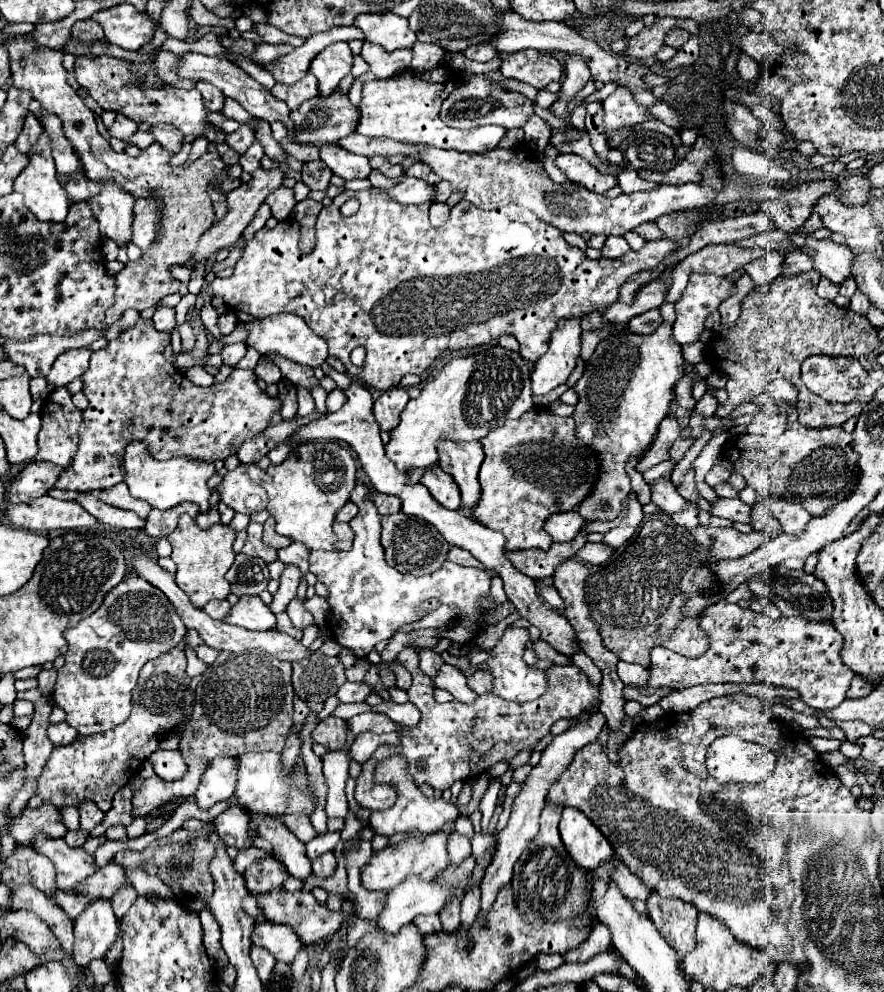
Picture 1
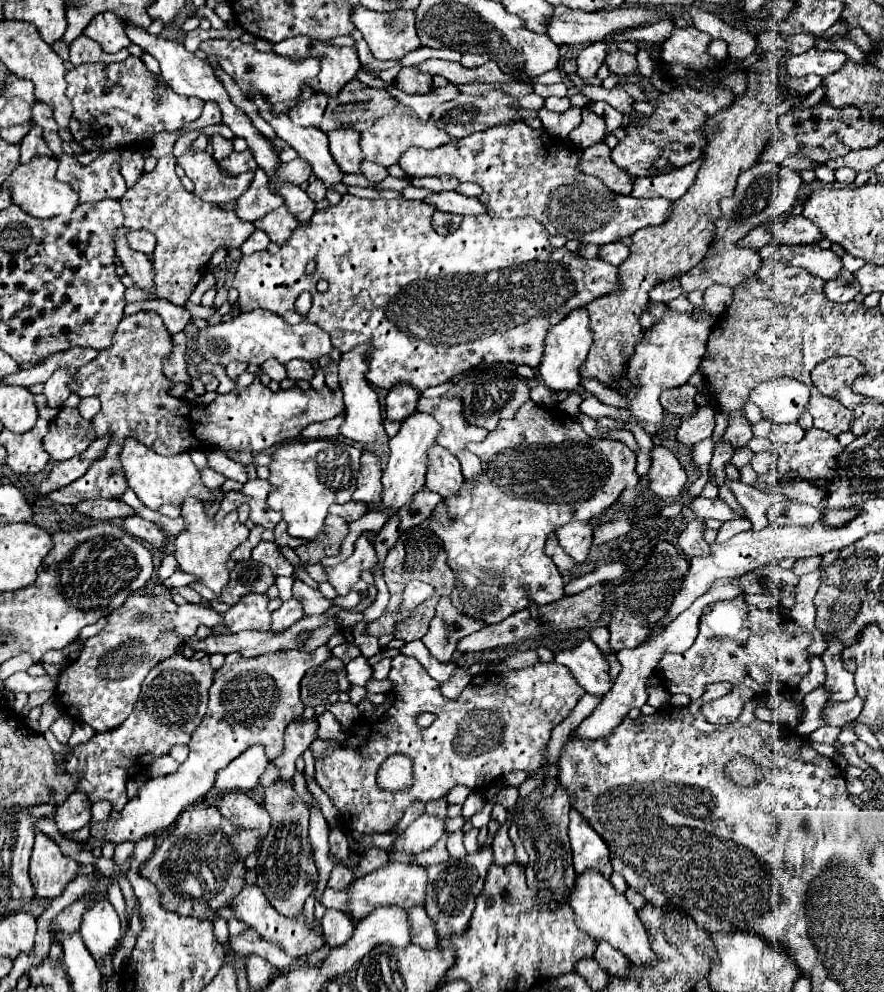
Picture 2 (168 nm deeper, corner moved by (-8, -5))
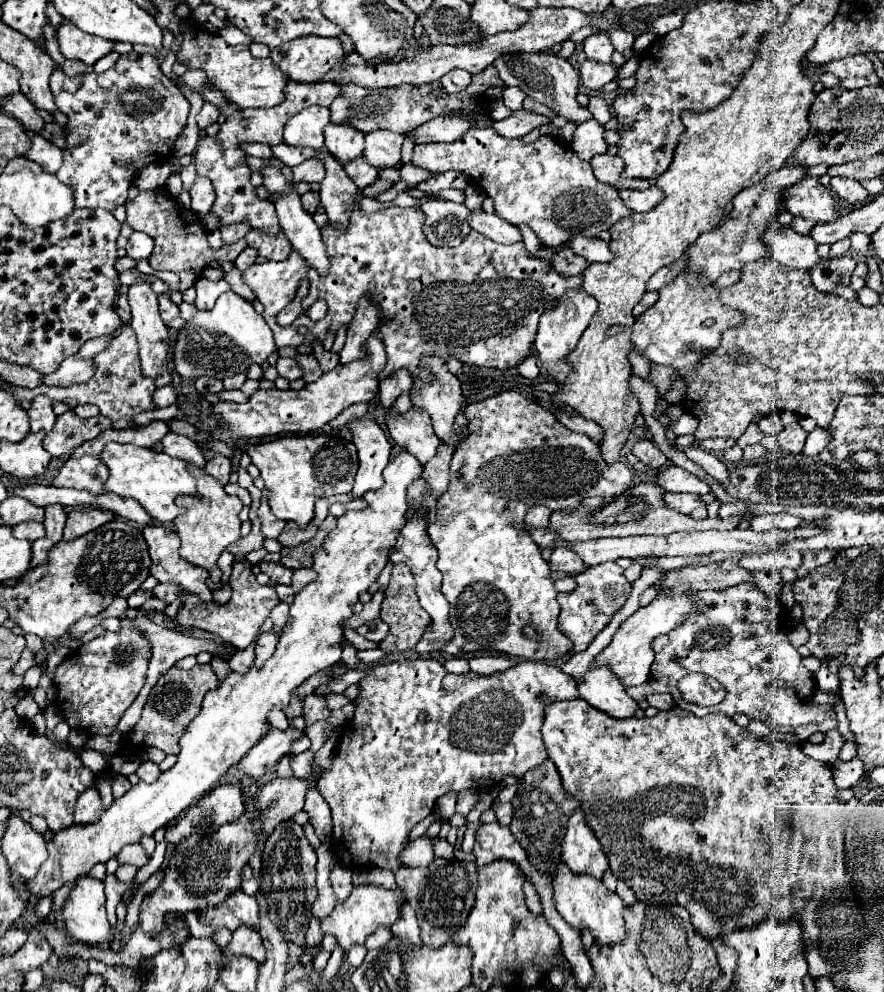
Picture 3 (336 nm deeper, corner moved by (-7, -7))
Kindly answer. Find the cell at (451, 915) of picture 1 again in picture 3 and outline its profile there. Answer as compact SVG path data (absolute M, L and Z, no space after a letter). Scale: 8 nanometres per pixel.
M433 859L427 867L409 869L399 867L395 875L399 887L405 889L405 897L411 907L415 907L421 939L429 947L445 945L451 935L463 927L467 915L475 903L477 891L477 863L463 863L459 859Z

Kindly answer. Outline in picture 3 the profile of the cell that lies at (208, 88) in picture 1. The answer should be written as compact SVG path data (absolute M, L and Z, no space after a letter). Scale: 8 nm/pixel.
M205 103L203 109L201 109L199 115L197 115L197 125L199 125L201 129L207 129L209 125L217 123L217 119L219 119L219 109L217 109L215 105L211 105L211 103Z

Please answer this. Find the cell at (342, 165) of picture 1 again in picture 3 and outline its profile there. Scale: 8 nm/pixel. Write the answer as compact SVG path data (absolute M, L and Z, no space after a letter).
M327 125L323 135L325 135L327 151L339 163L345 165L363 155L365 135L361 131L355 131L353 127L347 127L347 125Z

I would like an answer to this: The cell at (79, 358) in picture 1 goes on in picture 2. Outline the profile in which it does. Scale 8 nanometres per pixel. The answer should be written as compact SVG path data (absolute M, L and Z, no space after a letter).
M58 369L56 373L52 373L52 377L44 383L44 397L46 397L46 405L48 407L62 407L62 403L68 399L68 379L72 379L74 375L70 375L64 369Z

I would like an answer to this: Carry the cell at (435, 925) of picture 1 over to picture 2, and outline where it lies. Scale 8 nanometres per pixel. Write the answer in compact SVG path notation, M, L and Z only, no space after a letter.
M416 905L408 913L410 921L410 941L414 945L420 945L422 949L432 949L438 945L438 937L434 933L430 917L426 917L426 911L422 905Z

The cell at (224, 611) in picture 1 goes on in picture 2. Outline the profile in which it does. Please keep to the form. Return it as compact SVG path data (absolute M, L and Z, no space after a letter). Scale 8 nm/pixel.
M164 595L128 597L122 607L108 615L106 627L84 643L80 657L74 663L68 663L64 673L60 671L54 699L68 717L88 723L98 733L120 727L132 713L148 671L160 661L172 657L176 647L196 633L200 623L214 627L220 623L220 613L194 603L176 605Z

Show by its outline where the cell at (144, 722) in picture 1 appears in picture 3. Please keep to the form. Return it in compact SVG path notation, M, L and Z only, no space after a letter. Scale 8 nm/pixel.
M195 665L191 671L183 671L179 667L171 667L163 673L163 677L157 679L155 687L151 689L147 703L143 707L143 715L137 721L137 725L129 731L127 741L129 745L135 745L135 749L143 747L157 747L161 751L177 753L179 751L179 739L185 731L185 727L195 719L195 715L201 709L201 701L207 691L211 691L215 685L219 685L217 675L213 673L211 665Z

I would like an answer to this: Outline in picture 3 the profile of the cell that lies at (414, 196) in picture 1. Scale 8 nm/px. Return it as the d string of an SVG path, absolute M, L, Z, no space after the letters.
M483 209L471 211L467 223L471 223L471 229L483 233L485 237L497 241L497 243L515 243L521 241L521 233L515 225L499 219L495 213L487 213Z

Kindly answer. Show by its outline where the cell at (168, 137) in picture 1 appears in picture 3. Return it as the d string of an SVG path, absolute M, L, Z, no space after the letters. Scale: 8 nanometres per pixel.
M197 175L195 185L191 187L191 211L193 213L209 213L211 205L215 201L215 193L211 187L211 181L207 177Z

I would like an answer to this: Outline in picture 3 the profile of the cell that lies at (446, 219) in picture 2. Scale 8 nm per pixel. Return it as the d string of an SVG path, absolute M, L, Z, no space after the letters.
M425 199L421 211L425 213L423 233L435 247L455 247L469 233L467 215L469 209L463 203L443 201L443 199Z

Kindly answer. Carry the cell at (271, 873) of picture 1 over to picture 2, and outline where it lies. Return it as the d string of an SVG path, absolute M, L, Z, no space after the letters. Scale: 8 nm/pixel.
M278 781L276 785L266 789L264 805L266 805L266 811L270 813L272 827L266 833L264 843L258 851L258 865L256 865L258 881L256 883L278 913L282 913L284 917L298 917L300 909L304 907L306 899L312 895L318 883L318 873L316 873L316 865L312 857L312 845L308 839L310 809L306 807L306 803L300 801L292 783L286 783L286 781Z

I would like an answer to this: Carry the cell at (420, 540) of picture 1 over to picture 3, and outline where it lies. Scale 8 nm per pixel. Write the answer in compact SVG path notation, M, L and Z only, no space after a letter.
M395 565L393 573L391 573L391 581L389 581L387 589L385 589L385 599L383 599L383 607L381 607L381 619L389 625L389 635L379 643L379 647L385 649L385 651L415 649L417 641L421 639L421 635L425 633L425 629L431 623L431 617L419 605L419 599L417 599L417 593L415 593L415 577L411 573L401 573L399 565Z

